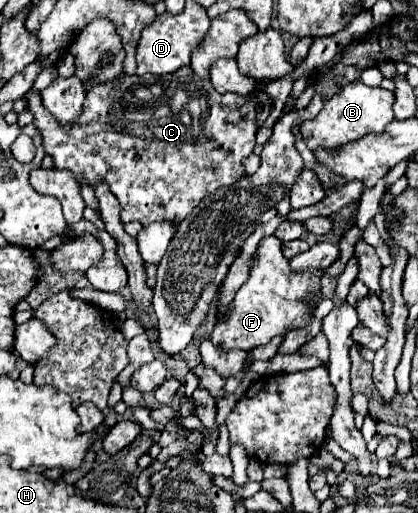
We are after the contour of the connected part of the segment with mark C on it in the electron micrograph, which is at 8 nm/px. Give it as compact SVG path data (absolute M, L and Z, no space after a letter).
M183 66L169 76L127 76L93 86L83 102L83 114L71 126L59 126L51 114L43 108L39 92L29 90L25 94L27 110L35 116L33 124L43 136L43 146L53 156L57 168L71 170L77 178L87 178L93 186L97 178L109 182L113 196L121 204L123 224L137 220L143 226L151 222L175 222L179 224L191 210L217 188L231 186L235 176L245 176L243 160L255 148L255 132L265 122L273 108L273 98L265 92L251 96L219 94L209 80L197 78L197 74Z

